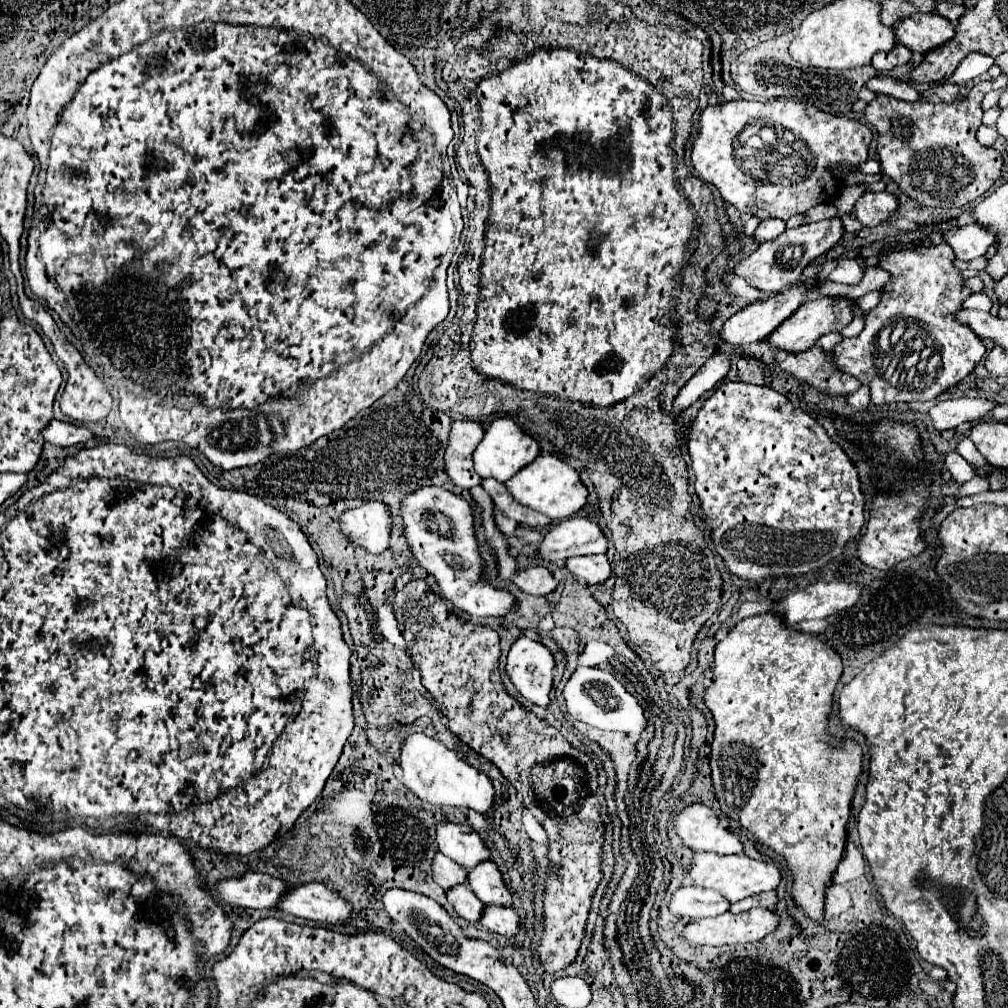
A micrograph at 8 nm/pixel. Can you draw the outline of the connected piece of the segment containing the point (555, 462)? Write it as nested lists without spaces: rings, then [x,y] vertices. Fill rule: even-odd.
[[[540,454],[532,464],[528,464],[514,478],[510,478],[506,482],[506,486],[520,504],[550,516],[554,522],[570,518],[580,508],[584,508],[588,502],[588,490],[582,484],[578,472],[570,464],[560,460],[558,456],[542,456]]]

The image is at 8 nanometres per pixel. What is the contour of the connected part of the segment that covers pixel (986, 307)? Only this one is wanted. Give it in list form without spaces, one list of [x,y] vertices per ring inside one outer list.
[[[978,292],[978,294],[972,294],[972,296],[964,302],[964,308],[974,308],[974,310],[990,312],[990,308],[992,308],[992,300],[990,300],[986,294]]]

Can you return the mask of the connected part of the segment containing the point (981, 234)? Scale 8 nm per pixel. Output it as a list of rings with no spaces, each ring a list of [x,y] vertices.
[[[950,224],[944,232],[944,240],[952,246],[958,260],[974,260],[986,254],[986,250],[994,244],[994,234],[986,230],[984,226],[972,224]]]

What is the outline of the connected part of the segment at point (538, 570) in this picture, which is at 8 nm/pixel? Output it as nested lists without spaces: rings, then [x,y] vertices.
[[[532,566],[518,572],[512,582],[526,594],[532,596],[548,596],[558,588],[558,580],[546,566]]]

